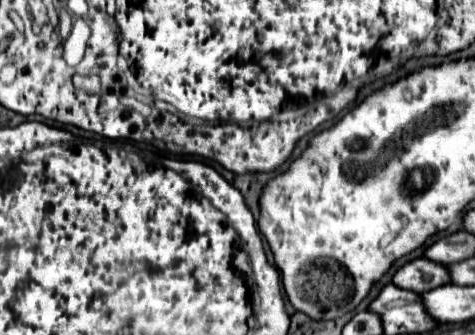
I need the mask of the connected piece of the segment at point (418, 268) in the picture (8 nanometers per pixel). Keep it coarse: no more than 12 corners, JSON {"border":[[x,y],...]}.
{"border":[[427,258],[403,264],[393,284],[427,292],[449,282],[447,268]]}

